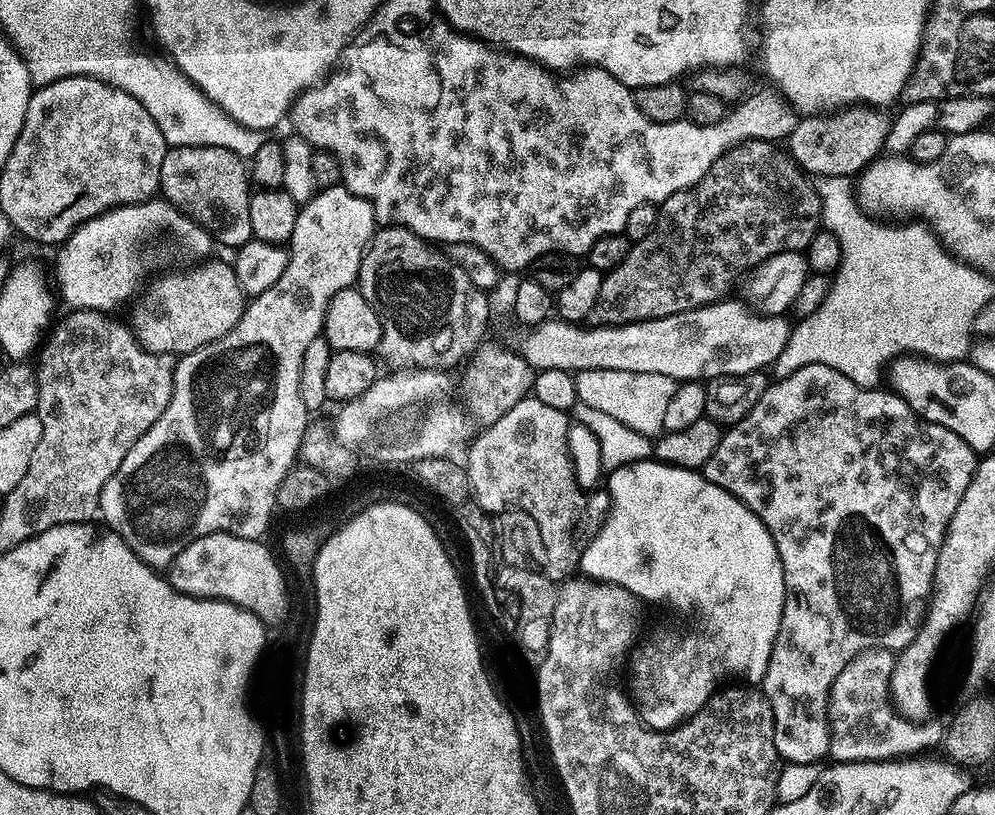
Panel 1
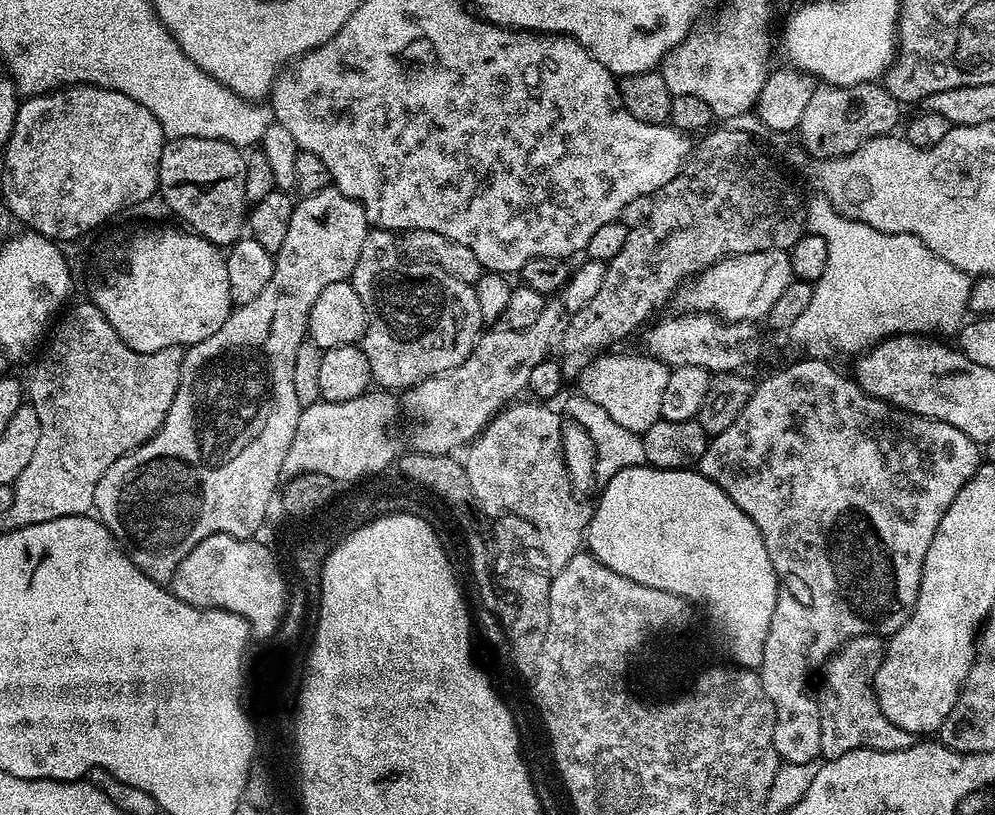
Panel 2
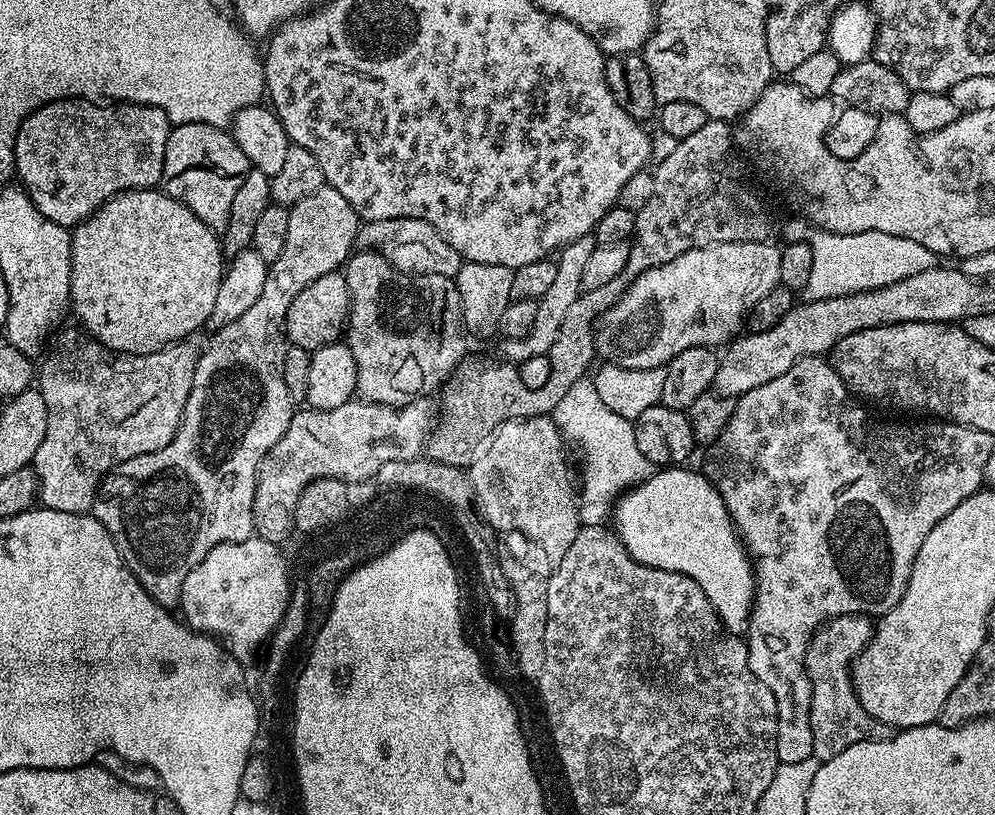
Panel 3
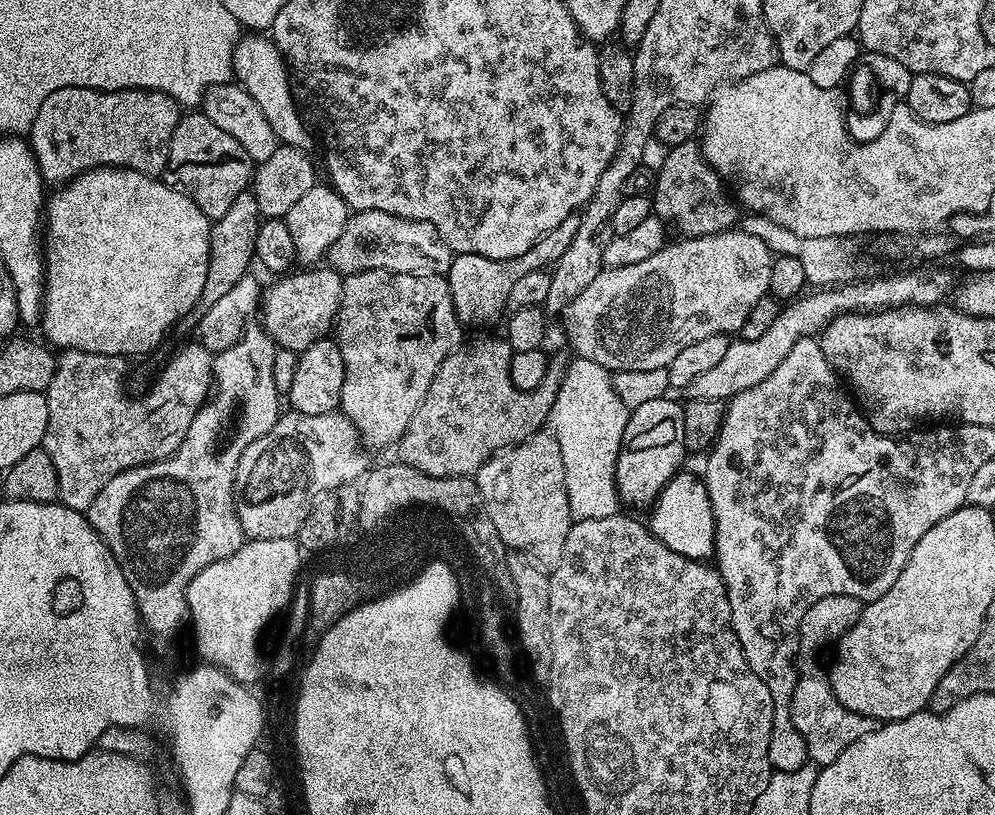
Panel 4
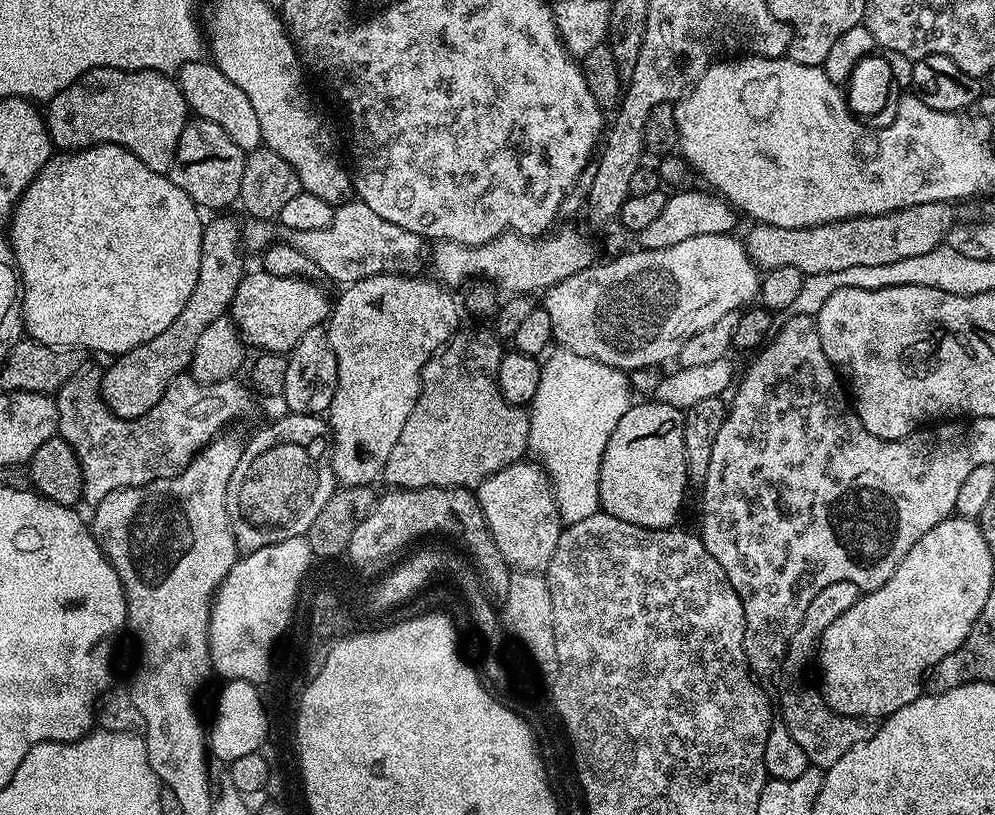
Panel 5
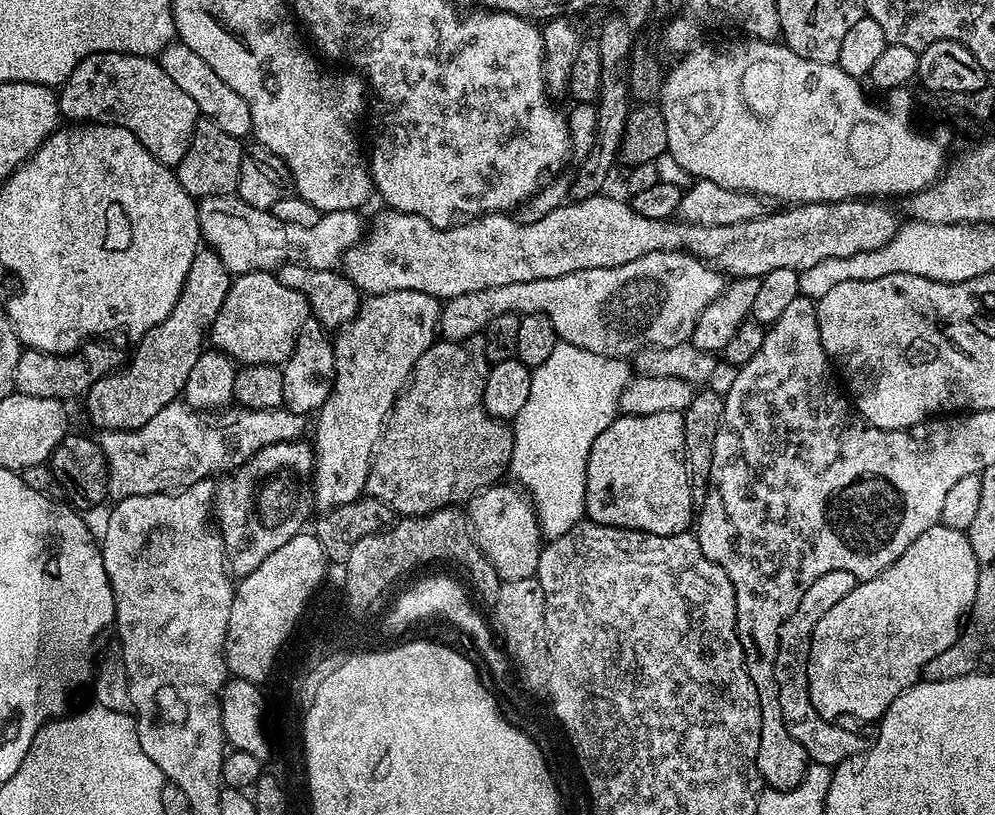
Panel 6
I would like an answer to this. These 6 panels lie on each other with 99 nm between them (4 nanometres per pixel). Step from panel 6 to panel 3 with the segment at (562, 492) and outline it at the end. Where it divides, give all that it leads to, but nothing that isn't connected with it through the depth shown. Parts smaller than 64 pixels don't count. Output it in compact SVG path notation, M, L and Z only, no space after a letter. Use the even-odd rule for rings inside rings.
M585 378L570 386L566 398L558 402L554 419L560 435L580 451L578 503L581 525L604 524L607 516L609 519L613 515L617 500L628 489L649 480L658 471L657 465L652 465L651 458L640 449L633 421L622 418L622 414L614 414L610 406L605 406L602 398L598 398L598 390L591 379Z

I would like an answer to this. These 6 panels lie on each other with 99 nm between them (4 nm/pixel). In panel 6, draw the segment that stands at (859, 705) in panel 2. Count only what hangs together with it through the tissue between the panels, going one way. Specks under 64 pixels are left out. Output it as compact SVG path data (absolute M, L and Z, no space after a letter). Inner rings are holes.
M830 570L830 574L822 574L802 594L802 602L786 618L786 622L780 624L778 634L778 658L774 662L776 681L778 682L778 706L782 706L782 722L786 722L786 730L790 730L790 738L806 750L809 761L814 764L827 764L835 766L851 756L859 756L866 747L863 740L856 732L843 728L843 723L824 720L818 710L810 702L810 690L808 689L808 655L810 654L810 642L814 634L814 626L818 626L818 618L830 610L830 606L842 602L850 590L854 590L857 578L846 570Z

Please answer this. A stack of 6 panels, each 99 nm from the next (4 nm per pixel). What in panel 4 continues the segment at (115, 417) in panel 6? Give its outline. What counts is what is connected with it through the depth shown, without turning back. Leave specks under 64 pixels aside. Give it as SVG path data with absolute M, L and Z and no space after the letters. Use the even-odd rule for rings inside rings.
M250 190L238 194L238 198L234 198L230 210L226 210L226 214L222 214L222 218L215 220L210 234L210 262L206 274L206 286L202 288L200 301L197 302L191 313L184 317L183 327L188 327L188 330L195 329L202 314L206 310L210 310L210 306L214 306L214 302L219 302L243 276L249 275L251 268L248 267L253 267L256 258L256 243L261 223L258 198L254 198L254 194Z

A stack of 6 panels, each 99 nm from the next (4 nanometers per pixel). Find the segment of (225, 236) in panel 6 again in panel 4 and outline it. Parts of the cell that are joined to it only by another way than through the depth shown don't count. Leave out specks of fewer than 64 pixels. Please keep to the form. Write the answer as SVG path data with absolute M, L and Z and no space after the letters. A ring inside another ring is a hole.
M366 210L349 215L342 234L338 234L338 242L330 246L326 260L341 277L366 270L447 277L453 257L434 226L421 220L386 214L382 210Z

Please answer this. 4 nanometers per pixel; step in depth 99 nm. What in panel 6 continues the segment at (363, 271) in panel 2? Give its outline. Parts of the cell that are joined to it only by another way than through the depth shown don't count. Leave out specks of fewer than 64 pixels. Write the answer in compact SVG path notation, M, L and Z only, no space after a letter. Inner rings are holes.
M418 290L373 292L361 299L360 309L354 314L352 321L335 333L332 349L336 377L326 402L314 416L316 471L312 473L312 495L315 507L321 513L346 506L346 502L354 502L365 495L364 487L370 474L372 458L376 455L376 445L384 435L396 399L409 383L412 367L416 365L418 358L422 358L422 354L426 354L428 347L438 339L441 307L441 301L437 297L422 294Z

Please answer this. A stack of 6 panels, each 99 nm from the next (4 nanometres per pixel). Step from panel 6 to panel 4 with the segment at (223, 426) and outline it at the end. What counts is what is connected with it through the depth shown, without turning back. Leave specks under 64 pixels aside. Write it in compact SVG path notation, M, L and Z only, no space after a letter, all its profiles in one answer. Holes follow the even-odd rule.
M198 342L182 345L165 362L156 385L141 400L135 400L132 396L120 393L120 383L128 372L129 361L125 357L90 354L73 348L61 351L56 361L54 378L50 378L46 393L48 421L42 445L52 455L54 468L58 470L59 503L70 510L87 513L94 498L98 498L98 490L102 490L102 486L106 486L106 482L110 482L110 478L119 472L173 456L178 446L182 446L182 438L186 438L194 416L213 391L213 359L214 353Z

